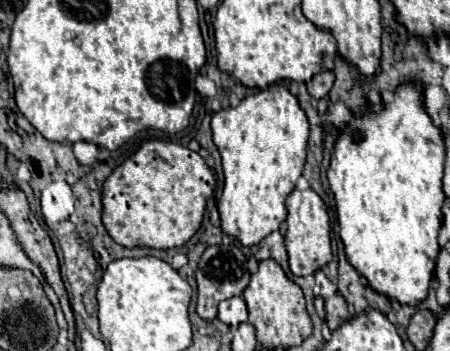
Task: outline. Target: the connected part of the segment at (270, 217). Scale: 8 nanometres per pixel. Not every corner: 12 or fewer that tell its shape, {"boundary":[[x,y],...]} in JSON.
{"boundary":[[272,84],[216,112],[222,232],[256,246],[286,220],[308,120]]}

